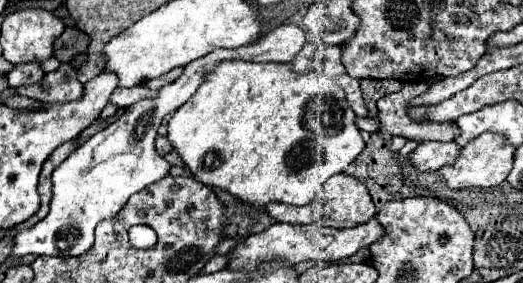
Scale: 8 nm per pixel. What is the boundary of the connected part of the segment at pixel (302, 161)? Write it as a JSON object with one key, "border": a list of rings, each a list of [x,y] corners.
{"border":[[[224,60],[224,62],[216,64],[212,72],[206,72],[204,84],[200,84],[198,90],[192,94],[192,98],[184,106],[180,106],[174,112],[174,116],[170,118],[168,140],[172,142],[172,146],[182,156],[182,160],[186,162],[186,166],[190,168],[190,172],[194,174],[194,178],[198,182],[212,186],[212,188],[224,188],[230,194],[234,194],[236,198],[240,198],[242,202],[248,202],[250,206],[256,206],[256,208],[258,206],[264,208],[268,202],[284,202],[284,204],[294,204],[294,206],[308,204],[322,190],[322,184],[330,176],[342,174],[348,168],[348,164],[354,162],[354,158],[364,150],[364,138],[356,126],[356,114],[348,106],[348,102],[344,98],[344,90],[340,90],[340,86],[336,86],[336,82],[332,82],[328,76],[314,74],[314,72],[300,74],[300,72],[292,70],[292,64],[240,62],[240,60]]]}

